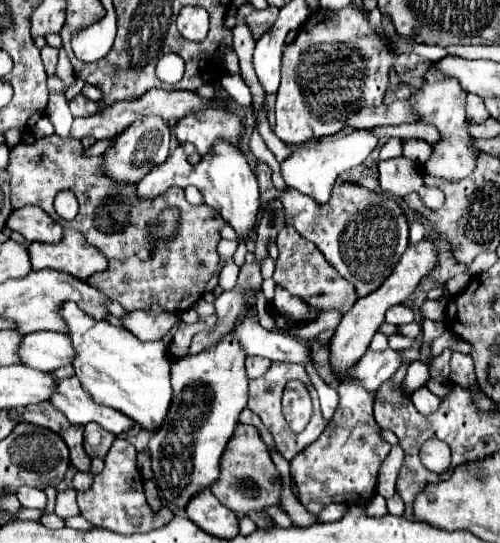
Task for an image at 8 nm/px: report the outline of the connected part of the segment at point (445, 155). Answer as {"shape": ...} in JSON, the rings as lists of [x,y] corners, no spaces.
{"shape":[[[428,70],[426,74],[426,84],[418,88],[418,94],[410,96],[410,104],[414,110],[420,114],[422,122],[432,124],[440,130],[442,142],[433,146],[433,152],[428,161],[424,164],[424,170],[430,172],[432,176],[446,178],[446,180],[462,180],[468,174],[472,174],[476,166],[476,148],[468,146],[468,130],[466,130],[466,112],[464,112],[464,90],[454,78],[446,78],[444,74],[436,70]]]}

